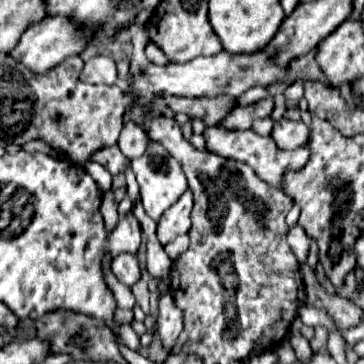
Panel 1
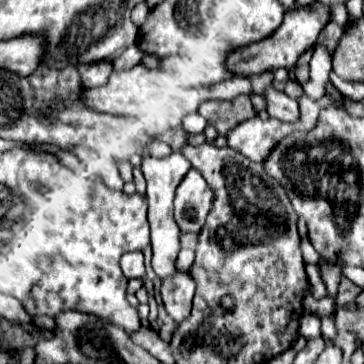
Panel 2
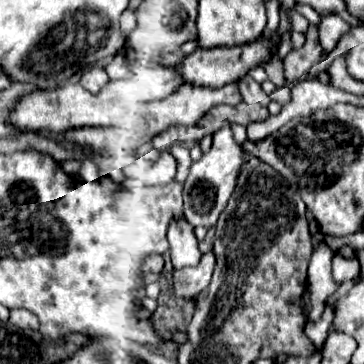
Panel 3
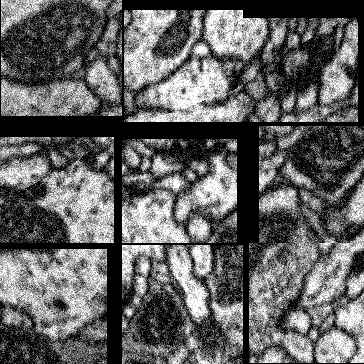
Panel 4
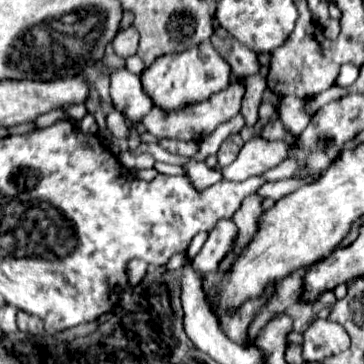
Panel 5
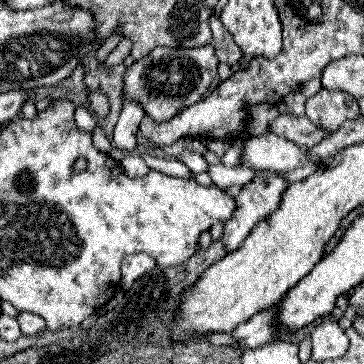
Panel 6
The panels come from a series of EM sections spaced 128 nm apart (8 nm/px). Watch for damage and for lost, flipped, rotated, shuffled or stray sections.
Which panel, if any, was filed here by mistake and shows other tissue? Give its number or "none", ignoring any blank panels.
none

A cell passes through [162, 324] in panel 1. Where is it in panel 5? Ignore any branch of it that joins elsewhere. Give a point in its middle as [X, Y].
[216, 245]

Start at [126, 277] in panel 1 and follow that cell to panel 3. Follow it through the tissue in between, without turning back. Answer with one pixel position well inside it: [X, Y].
[154, 264]

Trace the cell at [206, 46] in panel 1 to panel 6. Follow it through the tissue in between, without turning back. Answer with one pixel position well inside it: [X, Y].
[157, 0]

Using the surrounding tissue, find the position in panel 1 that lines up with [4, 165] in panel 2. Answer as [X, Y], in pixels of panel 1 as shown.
[14, 162]

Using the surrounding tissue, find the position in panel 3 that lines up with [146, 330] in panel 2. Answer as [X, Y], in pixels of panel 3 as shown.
[156, 329]

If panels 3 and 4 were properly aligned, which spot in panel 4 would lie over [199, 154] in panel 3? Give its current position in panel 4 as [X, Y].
[189, 174]

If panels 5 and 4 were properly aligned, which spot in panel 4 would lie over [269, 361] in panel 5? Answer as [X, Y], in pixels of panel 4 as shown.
[282, 355]

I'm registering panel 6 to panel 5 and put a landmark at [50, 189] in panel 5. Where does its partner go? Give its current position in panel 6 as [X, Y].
[49, 192]

